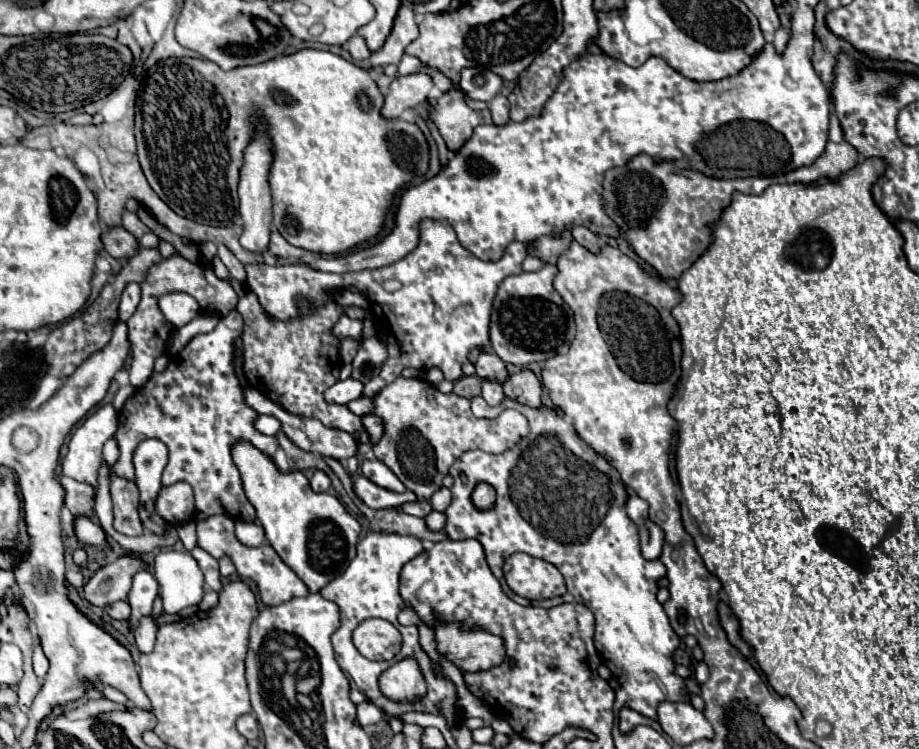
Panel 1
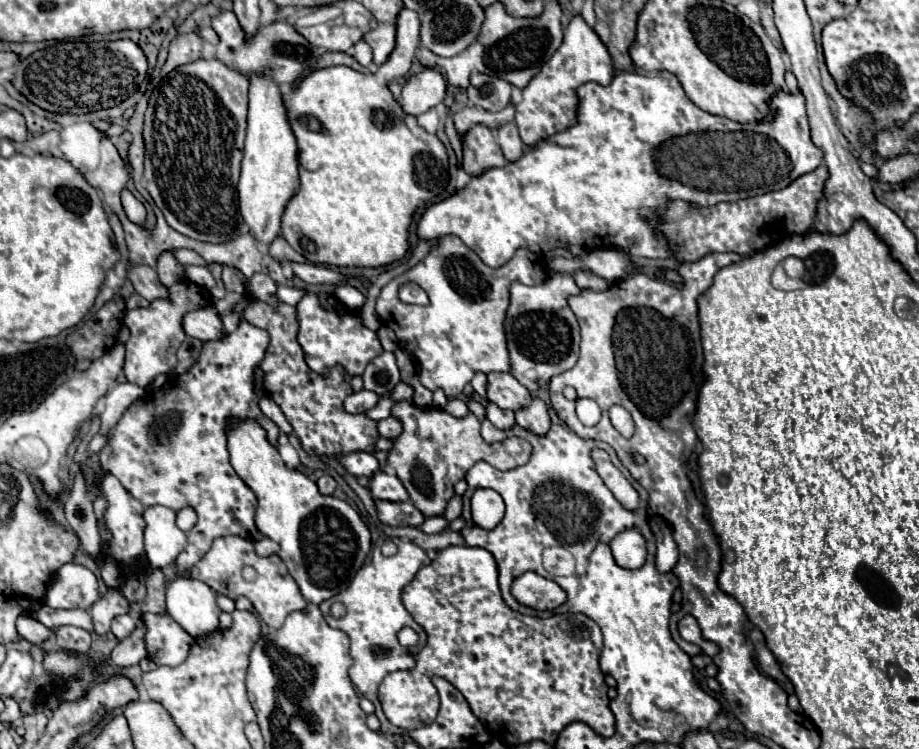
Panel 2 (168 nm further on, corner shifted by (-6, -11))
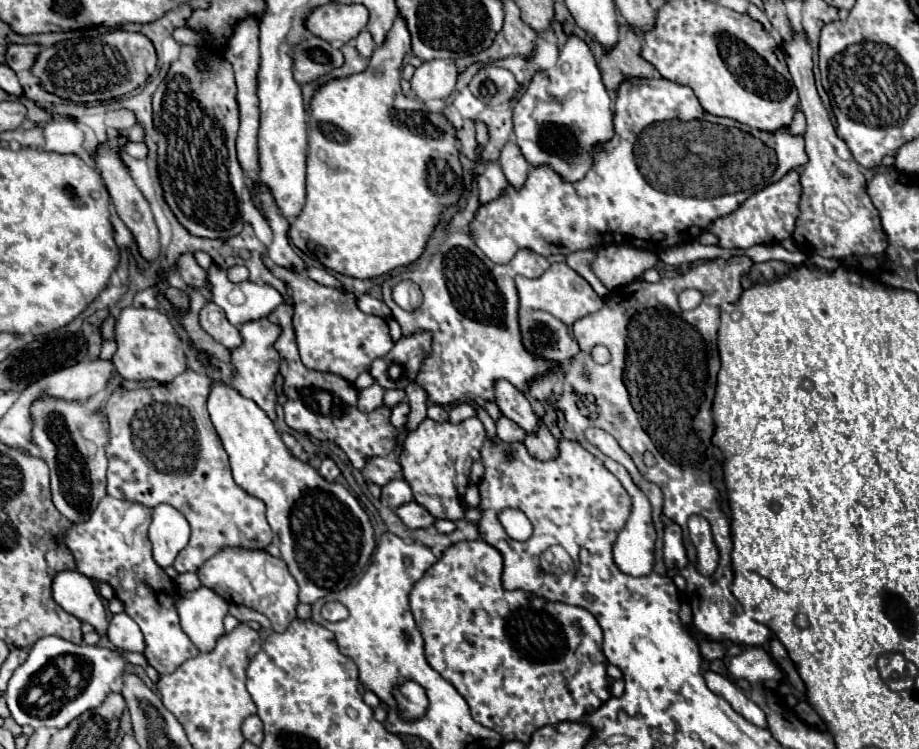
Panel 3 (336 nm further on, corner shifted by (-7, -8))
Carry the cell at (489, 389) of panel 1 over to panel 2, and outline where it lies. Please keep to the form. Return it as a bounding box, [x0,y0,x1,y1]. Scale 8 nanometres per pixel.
[487,402,515,430]

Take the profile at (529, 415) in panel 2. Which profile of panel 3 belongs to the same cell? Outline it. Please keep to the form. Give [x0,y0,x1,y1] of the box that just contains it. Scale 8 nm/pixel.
[524,417,556,459]

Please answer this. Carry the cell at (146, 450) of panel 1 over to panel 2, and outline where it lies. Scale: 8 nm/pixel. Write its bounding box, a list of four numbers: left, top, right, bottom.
[145,506,187,568]

